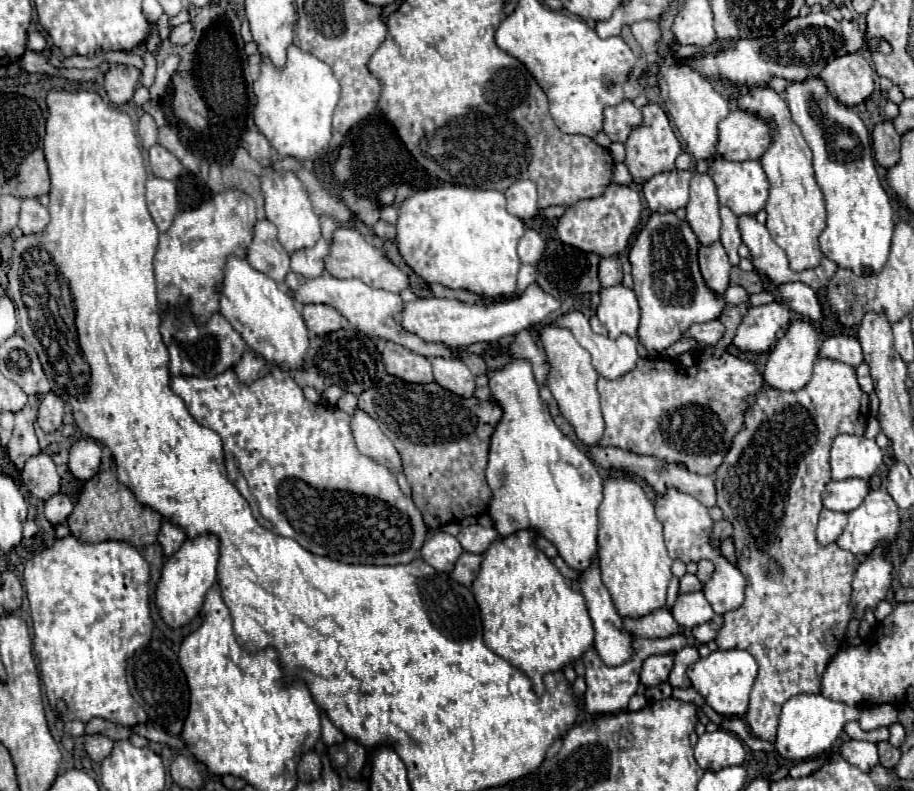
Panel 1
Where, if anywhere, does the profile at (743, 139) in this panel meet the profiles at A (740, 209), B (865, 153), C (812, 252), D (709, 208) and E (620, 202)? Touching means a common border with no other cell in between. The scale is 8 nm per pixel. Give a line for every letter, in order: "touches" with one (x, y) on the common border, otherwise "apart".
A: touches (736, 161)
B: apart
C: touches (764, 119)
D: apart
E: apart

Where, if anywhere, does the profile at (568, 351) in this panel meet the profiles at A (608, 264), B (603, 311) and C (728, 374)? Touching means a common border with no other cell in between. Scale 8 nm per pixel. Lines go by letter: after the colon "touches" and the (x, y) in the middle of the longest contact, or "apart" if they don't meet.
A: apart
B: apart
C: touches (600, 410)

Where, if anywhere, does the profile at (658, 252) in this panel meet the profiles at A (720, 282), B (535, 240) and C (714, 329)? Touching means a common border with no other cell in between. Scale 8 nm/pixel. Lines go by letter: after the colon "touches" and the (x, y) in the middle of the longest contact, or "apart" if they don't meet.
A: touches (702, 274)
B: apart
C: touches (695, 323)

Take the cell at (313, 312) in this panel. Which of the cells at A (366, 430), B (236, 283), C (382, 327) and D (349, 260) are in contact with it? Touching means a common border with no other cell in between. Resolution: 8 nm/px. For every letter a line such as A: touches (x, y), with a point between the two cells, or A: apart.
A: apart
B: touches (304, 321)
C: touches (328, 305)
D: apart

